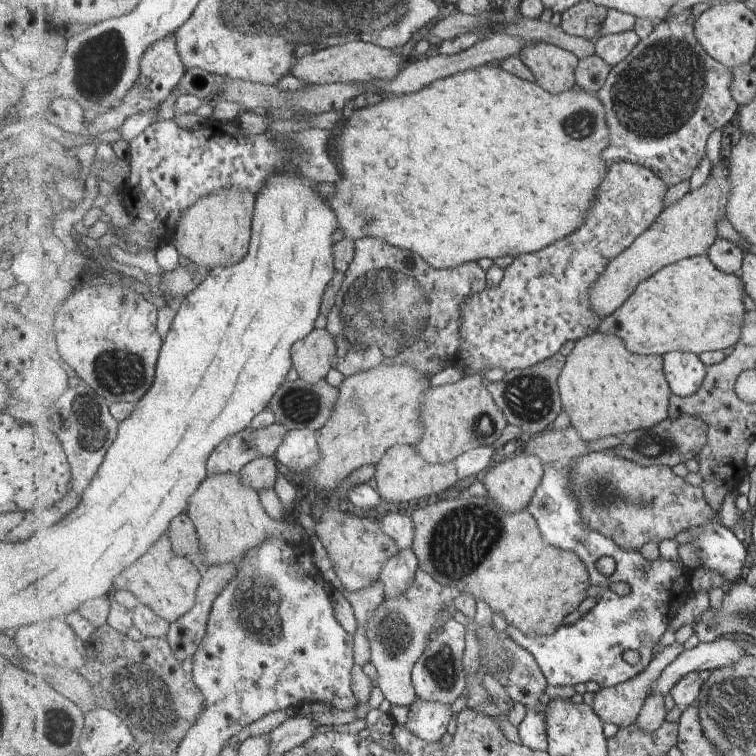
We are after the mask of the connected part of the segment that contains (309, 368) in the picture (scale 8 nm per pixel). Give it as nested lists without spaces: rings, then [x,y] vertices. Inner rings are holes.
[[[326,328],[315,329],[309,336],[295,343],[292,357],[299,378],[309,384],[327,378],[334,368],[337,344],[336,338]]]

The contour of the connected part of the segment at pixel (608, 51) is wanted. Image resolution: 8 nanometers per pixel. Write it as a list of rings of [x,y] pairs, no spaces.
[[[633,31],[625,33],[611,33],[610,35],[602,35],[594,41],[597,47],[596,54],[599,55],[607,64],[612,67],[623,62],[635,46],[637,46],[639,38]]]

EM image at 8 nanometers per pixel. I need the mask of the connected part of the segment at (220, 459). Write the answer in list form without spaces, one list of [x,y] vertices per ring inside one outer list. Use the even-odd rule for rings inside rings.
[[[249,426],[223,440],[209,457],[208,474],[240,473],[253,459],[257,459],[258,446],[254,432]]]

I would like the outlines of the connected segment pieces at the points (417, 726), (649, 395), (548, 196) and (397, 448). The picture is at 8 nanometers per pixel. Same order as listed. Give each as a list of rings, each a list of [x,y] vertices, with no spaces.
[[[418,699],[409,706],[408,720],[405,725],[417,737],[424,738],[425,741],[437,742],[447,732],[453,716],[457,714],[453,714],[451,705],[447,703]]]
[[[600,330],[585,338],[579,339],[575,342],[572,352],[567,356],[565,364],[562,365],[562,373],[560,374],[558,383],[560,386],[560,393],[562,396],[562,403],[564,410],[569,413],[572,420],[572,425],[579,431],[579,434],[587,442],[590,440],[599,440],[605,436],[627,436],[630,432],[650,429],[657,426],[660,422],[667,419],[667,408],[669,408],[669,400],[671,400],[672,390],[670,382],[667,380],[664,368],[664,355],[640,355],[635,354],[627,345],[626,342],[619,338],[616,334],[609,334],[601,332]]]
[[[499,62],[489,63],[436,80],[419,92],[403,97],[395,96],[392,100],[385,99],[356,111],[351,120],[347,121],[339,138],[336,138],[343,182],[337,184],[339,192],[331,200],[331,206],[339,210],[337,214],[344,237],[354,241],[365,237],[383,239],[396,247],[415,251],[435,269],[457,268],[481,258],[490,258],[492,261],[507,255],[517,258],[546,249],[550,244],[572,235],[586,224],[592,203],[596,200],[598,190],[610,169],[603,153],[610,148],[611,141],[612,130],[608,123],[607,109],[598,95],[583,89],[579,92],[571,89],[556,95],[539,86],[537,82],[527,82],[503,70]]]
[[[395,445],[391,447],[381,462],[376,466],[374,485],[385,502],[391,508],[398,502],[413,502],[419,498],[430,497],[434,499],[443,490],[449,490],[457,484],[458,468],[454,461],[443,463],[430,463],[423,458],[417,446]]]

